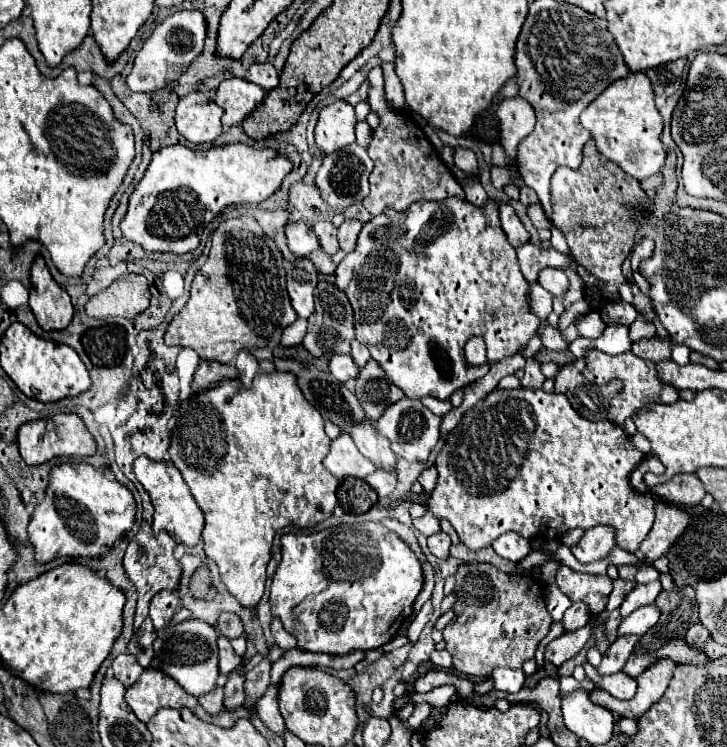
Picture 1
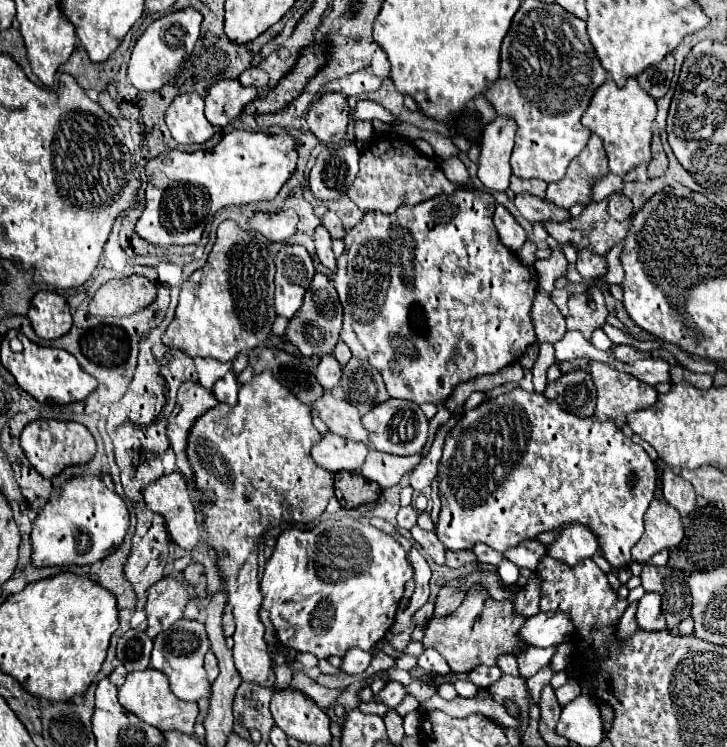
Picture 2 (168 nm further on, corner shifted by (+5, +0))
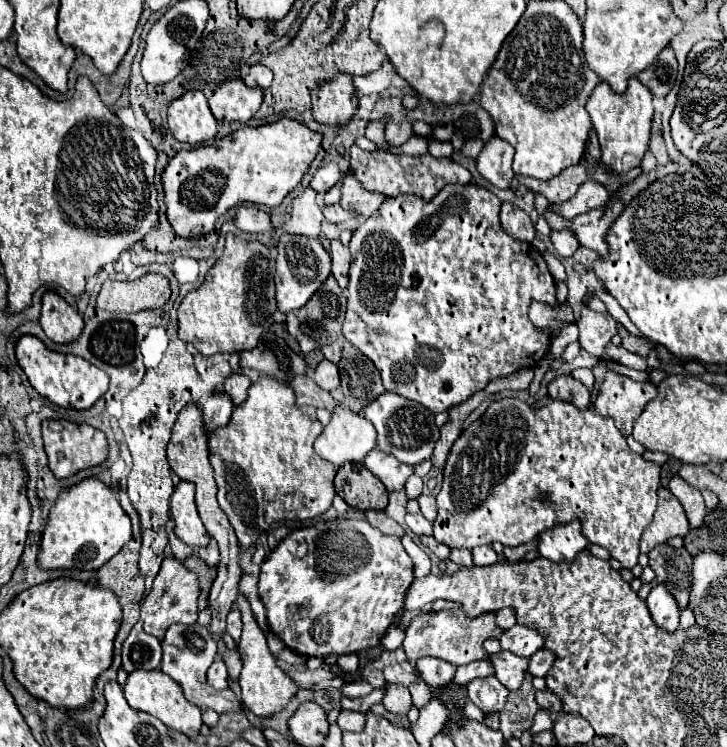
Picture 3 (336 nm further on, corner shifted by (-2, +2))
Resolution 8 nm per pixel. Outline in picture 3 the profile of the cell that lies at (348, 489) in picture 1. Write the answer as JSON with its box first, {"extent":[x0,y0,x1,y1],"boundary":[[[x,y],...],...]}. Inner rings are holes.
{"extent":[335,462,387,510],"boundary":[[[345,462],[335,474],[337,494],[357,510],[385,510],[387,490],[365,466],[355,462]]]}

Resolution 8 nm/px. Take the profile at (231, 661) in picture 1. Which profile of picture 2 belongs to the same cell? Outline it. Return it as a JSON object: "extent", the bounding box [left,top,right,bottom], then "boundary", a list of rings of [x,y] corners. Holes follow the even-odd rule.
{"extent":[204,650,218,682],"boundary":[[[208,650],[208,654],[206,654],[204,668],[206,668],[206,672],[208,672],[208,680],[210,680],[210,682],[214,682],[214,680],[216,680],[216,676],[218,676],[218,660],[216,660],[216,656],[214,656],[214,652],[212,652],[212,650]]]}

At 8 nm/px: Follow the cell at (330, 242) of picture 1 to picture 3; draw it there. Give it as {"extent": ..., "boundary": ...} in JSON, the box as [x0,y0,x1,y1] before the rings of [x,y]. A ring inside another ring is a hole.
{"extent":[331,240,351,290],"boundary":[[[331,240],[331,256],[333,256],[333,276],[339,288],[345,290],[349,282],[349,262],[351,262],[349,248],[343,246],[341,240]]]}

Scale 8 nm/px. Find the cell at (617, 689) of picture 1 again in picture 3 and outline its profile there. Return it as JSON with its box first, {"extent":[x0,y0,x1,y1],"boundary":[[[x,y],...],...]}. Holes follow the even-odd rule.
{"extent":[527,650,555,676],"boundary":[[[539,650],[535,656],[529,658],[529,666],[527,666],[527,672],[531,676],[545,676],[549,672],[549,668],[553,666],[555,662],[555,654],[549,652],[549,650]]]}

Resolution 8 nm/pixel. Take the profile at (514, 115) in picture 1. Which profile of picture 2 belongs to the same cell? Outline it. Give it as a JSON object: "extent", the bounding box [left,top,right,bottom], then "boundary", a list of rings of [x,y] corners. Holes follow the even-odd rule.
{"extent":[478,116,516,190],"boundary":[[[496,116],[486,124],[482,134],[482,154],[478,162],[478,178],[490,190],[506,190],[512,168],[510,154],[516,138],[516,122],[510,116]]]}

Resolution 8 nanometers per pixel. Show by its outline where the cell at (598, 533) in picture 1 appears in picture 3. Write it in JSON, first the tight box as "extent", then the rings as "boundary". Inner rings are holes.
{"extent":[537,520,587,562],"boundary":[[[571,520],[565,524],[555,524],[537,538],[537,552],[551,562],[565,562],[575,558],[579,550],[587,548],[587,538],[581,534],[581,524]]]}

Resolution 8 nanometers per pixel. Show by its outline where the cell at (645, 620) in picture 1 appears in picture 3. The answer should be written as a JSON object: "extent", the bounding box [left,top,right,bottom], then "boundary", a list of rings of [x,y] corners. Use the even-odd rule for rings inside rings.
{"extent":[645,584,679,632],"boundary":[[[663,584],[653,586],[653,590],[649,592],[645,602],[659,628],[663,628],[667,632],[675,632],[679,628],[679,606],[677,606],[673,594]]]}

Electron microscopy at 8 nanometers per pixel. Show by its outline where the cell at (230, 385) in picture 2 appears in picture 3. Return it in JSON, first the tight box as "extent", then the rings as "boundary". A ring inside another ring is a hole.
{"extent":[203,392,233,436],"boundary":[[[223,392],[223,394],[211,394],[209,396],[211,402],[203,404],[203,430],[209,436],[213,430],[227,426],[229,416],[233,412],[233,404],[231,398]]]}

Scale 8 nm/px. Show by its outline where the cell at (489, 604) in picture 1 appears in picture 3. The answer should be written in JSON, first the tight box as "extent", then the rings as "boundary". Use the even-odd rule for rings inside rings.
{"extent":[403,610,503,666],"boundary":[[[441,610],[441,612],[423,612],[417,614],[411,624],[405,630],[405,640],[403,648],[409,660],[419,660],[423,656],[433,656],[441,658],[445,662],[451,662],[455,666],[475,662],[475,660],[485,660],[487,652],[481,646],[487,638],[503,634],[501,628],[495,626],[495,614],[481,614],[475,620],[469,620],[461,610]]]}

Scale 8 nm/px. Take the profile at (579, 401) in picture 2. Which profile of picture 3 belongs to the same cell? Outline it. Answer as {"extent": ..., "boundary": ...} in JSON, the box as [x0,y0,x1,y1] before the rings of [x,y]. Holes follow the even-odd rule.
{"extent":[549,376,591,408],"boundary":[[[559,376],[549,384],[549,398],[575,402],[579,408],[587,408],[591,402],[591,392],[573,376]]]}

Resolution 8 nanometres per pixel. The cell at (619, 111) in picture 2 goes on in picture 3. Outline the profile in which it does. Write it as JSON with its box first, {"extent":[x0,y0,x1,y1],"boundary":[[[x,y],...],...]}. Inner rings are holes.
{"extent":[585,78,653,172],"boundary":[[[631,78],[629,86],[623,94],[615,94],[605,82],[599,82],[591,92],[585,110],[593,122],[601,144],[601,162],[607,162],[619,172],[627,172],[641,164],[645,150],[649,148],[649,134],[651,134],[651,118],[653,118],[653,96],[651,92],[637,80]]]}

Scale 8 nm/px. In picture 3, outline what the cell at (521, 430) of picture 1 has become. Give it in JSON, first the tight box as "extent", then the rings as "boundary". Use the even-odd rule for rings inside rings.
{"extent":[433,398,661,568],"boundary":[[[501,398],[497,402],[493,402],[487,412],[475,420],[469,428],[463,430],[463,434],[455,440],[447,462],[445,462],[445,478],[443,478],[443,486],[439,492],[439,506],[437,506],[437,518],[433,522],[433,536],[437,542],[449,546],[449,548],[467,548],[471,550],[473,546],[467,546],[467,542],[479,542],[479,544],[491,544],[491,542],[501,542],[503,546],[519,546],[525,542],[531,542],[537,534],[541,534],[543,530],[555,526],[557,522],[567,522],[567,520],[579,520],[581,528],[583,528],[583,536],[593,542],[599,544],[603,548],[607,548],[611,552],[611,556],[615,560],[621,562],[623,568],[633,568],[637,564],[637,556],[639,556],[639,538],[645,530],[645,526],[651,522],[653,512],[657,508],[657,488],[659,488],[659,470],[661,466],[655,462],[647,462],[643,460],[639,454],[631,452],[625,436],[617,430],[617,426],[613,424],[613,418],[609,416],[601,416],[597,414],[593,408],[577,408],[573,402],[563,402],[563,400],[551,400],[541,398],[535,402],[535,406],[529,406],[527,402],[519,400],[519,398]],[[539,494],[543,494],[547,500],[541,500]]]}

